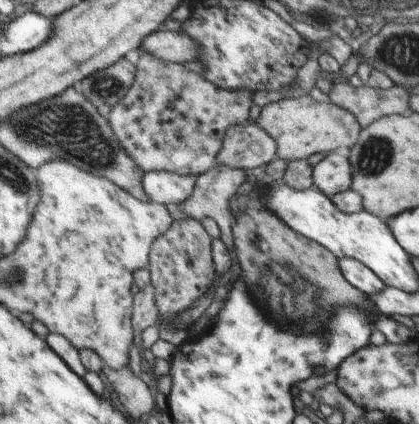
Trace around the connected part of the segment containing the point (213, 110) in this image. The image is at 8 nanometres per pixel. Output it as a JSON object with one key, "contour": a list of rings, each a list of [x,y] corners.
{"contour":[[[140,52],[138,78],[131,85],[130,92],[111,107],[107,118],[122,144],[122,149],[146,173],[147,171],[171,171],[178,175],[193,175],[198,177],[213,169],[217,156],[223,148],[225,134],[231,125],[243,125],[251,122],[249,108],[253,105],[252,91],[241,89],[228,91],[215,86],[205,76],[185,70],[182,64],[165,62],[156,59],[150,53]]]}

